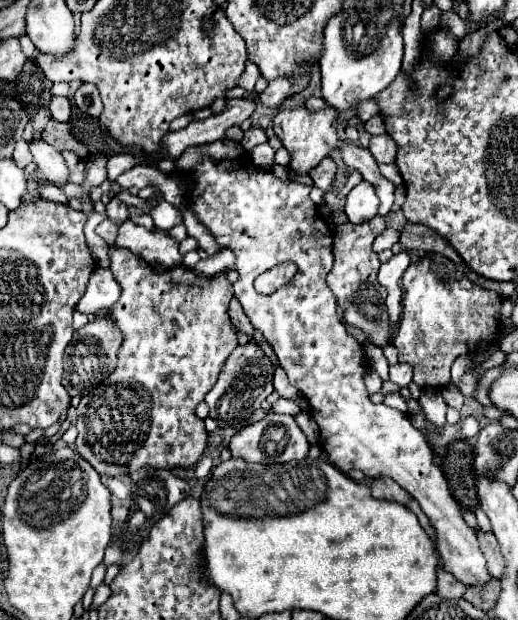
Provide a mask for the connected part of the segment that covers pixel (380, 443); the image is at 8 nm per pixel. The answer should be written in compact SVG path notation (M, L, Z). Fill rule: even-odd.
M240 155L240 157L232 159L232 161L228 161L228 159L224 159L224 161L202 161L202 163L196 167L194 177L196 177L196 189L192 191L192 201L194 201L192 207L194 207L196 215L198 215L198 219L200 219L200 221L210 229L210 233L216 237L216 241L218 241L222 247L230 247L230 249L236 253L236 265L234 265L234 269L240 273L240 279L234 283L234 295L236 295L236 299L242 303L244 313L248 315L250 323L252 323L258 331L262 331L262 335L266 337L266 341L272 345L272 349L274 349L274 353L276 353L276 357L278 357L278 361L280 361L280 367L288 373L290 383L304 395L304 399L308 401L310 409L314 411L312 417L314 417L314 421L316 421L318 427L320 427L320 443L322 443L322 449L324 449L326 455L328 455L328 461L330 461L334 467L338 467L340 471L344 471L344 473L348 473L348 471L352 471L352 469L360 469L360 471L366 473L366 477L374 477L374 479L376 479L376 477L390 477L390 479L394 479L402 489L406 489L406 491L420 503L422 511L424 511L424 513L428 515L428 519L432 521L432 525L434 525L434 529L436 529L436 537L438 537L438 539L436 539L436 549L438 549L438 553L440 553L442 567L444 567L446 571L450 571L456 579L460 579L464 585L484 585L484 583L490 579L490 573L488 573L488 569L486 569L486 559L484 559L484 555L482 555L482 551L480 551L480 547L478 547L478 541L476 541L474 531L466 525L466 521L462 519L462 515L460 515L460 511L458 511L458 503L456 503L454 497L450 495L450 489L448 489L448 483L446 483L446 479L444 479L444 473L442 473L442 469L438 467L438 463L434 461L434 451L432 451L430 445L426 443L424 435L422 435L418 429L412 427L410 417L408 417L406 413L400 413L400 411L390 409L390 407L386 407L386 405L374 405L374 403L368 399L368 391L366 391L366 387L364 387L364 371L366 371L366 367L368 367L368 361L366 361L366 357L364 357L364 353L362 353L360 343L358 343L352 335L348 335L346 327L340 323L338 313L336 313L336 297L334 297L334 293L330 291L330 287L326 285L326 277L328 277L328 273L330 273L330 269L332 269L332 231L330 231L330 227L326 227L326 221L322 219L322 215L318 215L318 207L310 201L310 197L308 197L310 187L300 185L300 183L296 183L296 181L284 183L284 181L276 179L270 171L264 171L264 169L260 169L260 167L254 167L254 165L248 161L246 155ZM282 261L294 261L294 263L298 265L296 275L292 277L292 281L290 281L288 285L280 287L276 293L272 293L272 295L260 295L260 293L254 289L254 285L252 285L254 277L260 275L260 273L264 273L264 271L268 271L268 269L272 269L274 265L278 265L278 263L282 263Z

